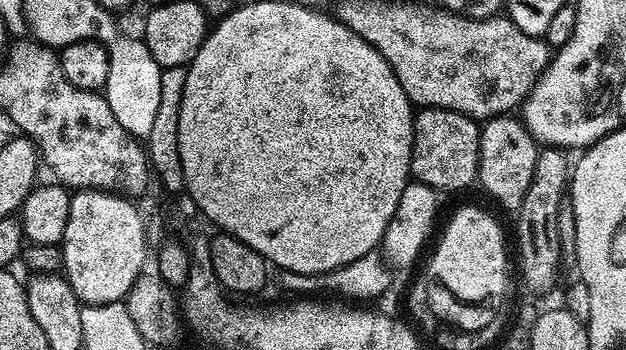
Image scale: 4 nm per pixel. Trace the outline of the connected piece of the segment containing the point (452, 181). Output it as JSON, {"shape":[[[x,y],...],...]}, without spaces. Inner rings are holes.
{"shape":[[[423,108],[414,119],[414,154],[410,160],[413,180],[435,191],[473,186],[478,176],[479,132],[479,122],[473,117],[451,109]]]}

